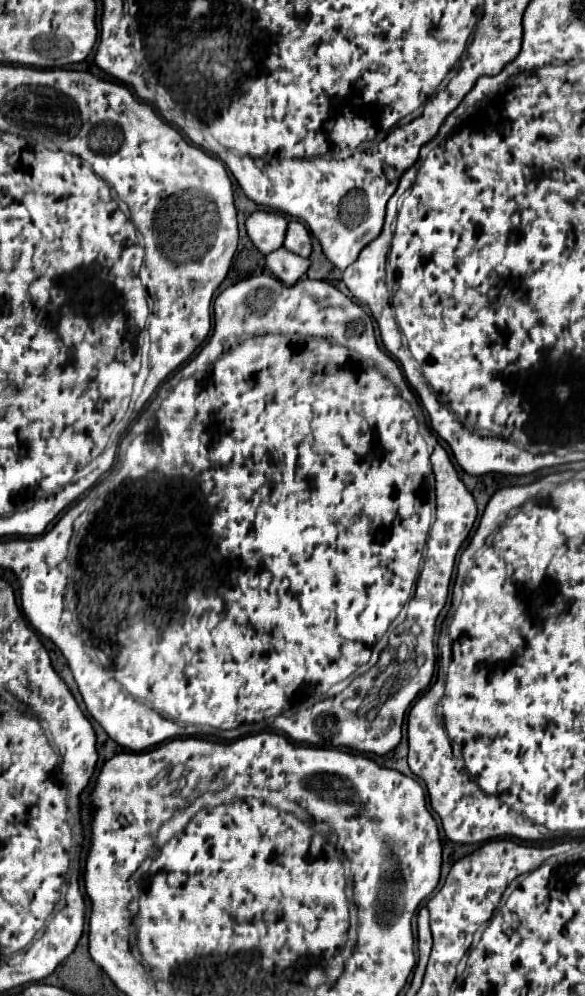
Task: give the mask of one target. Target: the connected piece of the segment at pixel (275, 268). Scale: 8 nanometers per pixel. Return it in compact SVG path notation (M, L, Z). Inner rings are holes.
M280 247L266 255L266 267L286 285L294 285L310 267L310 261L288 251L286 247Z

